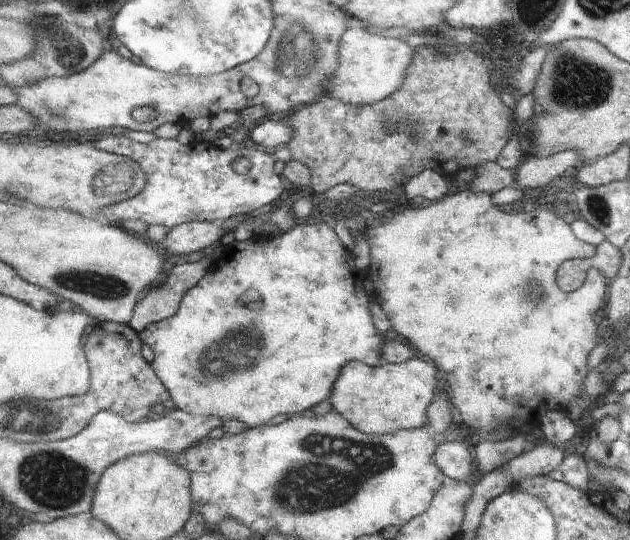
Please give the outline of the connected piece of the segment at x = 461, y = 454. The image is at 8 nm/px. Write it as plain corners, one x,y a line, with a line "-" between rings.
441,438
433,454
433,461
441,469
442,474
454,480
470,480
468,476
476,472
468,448
460,444
460,441
449,442

